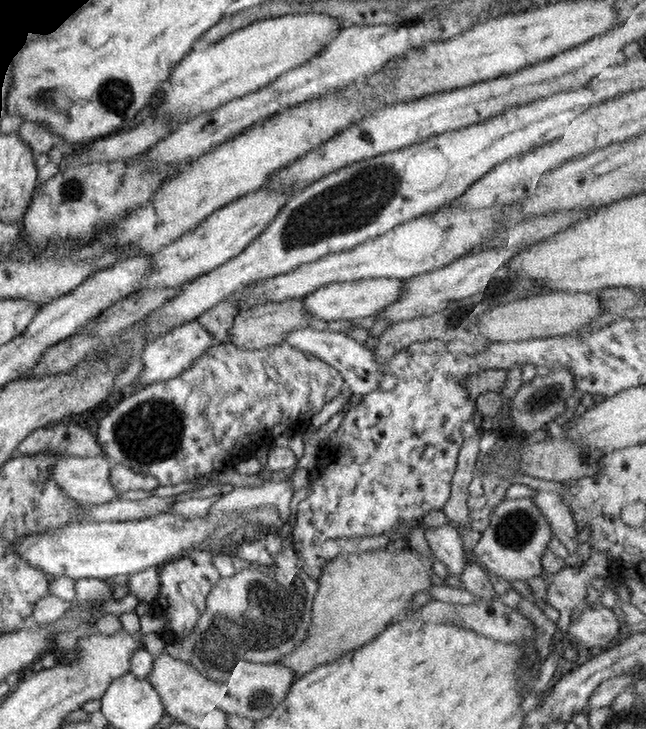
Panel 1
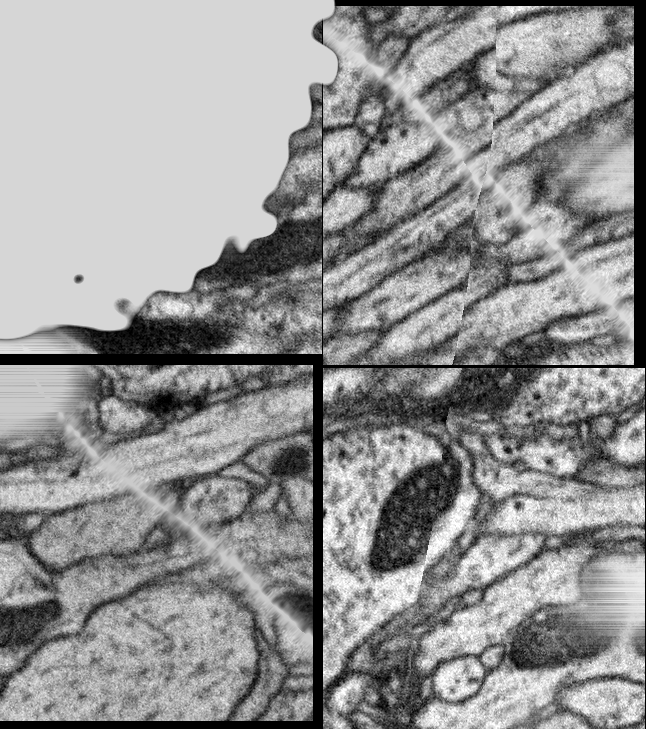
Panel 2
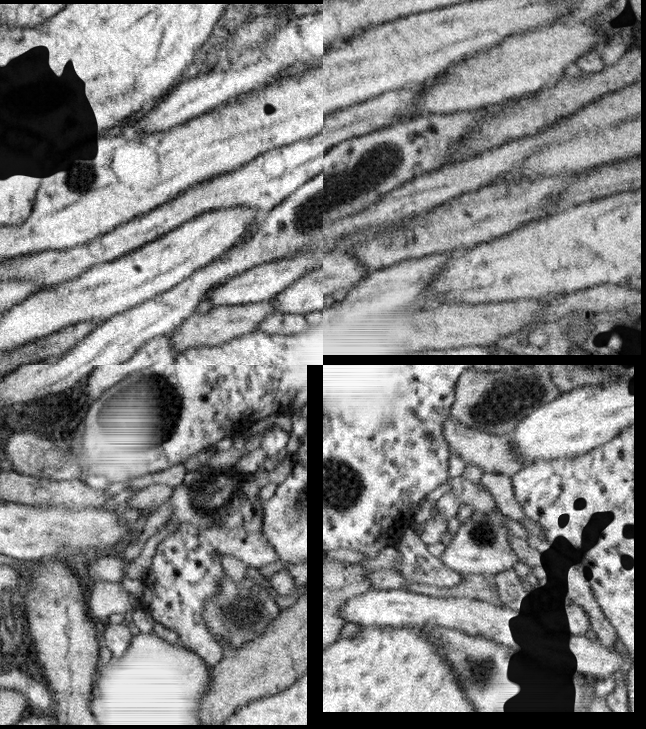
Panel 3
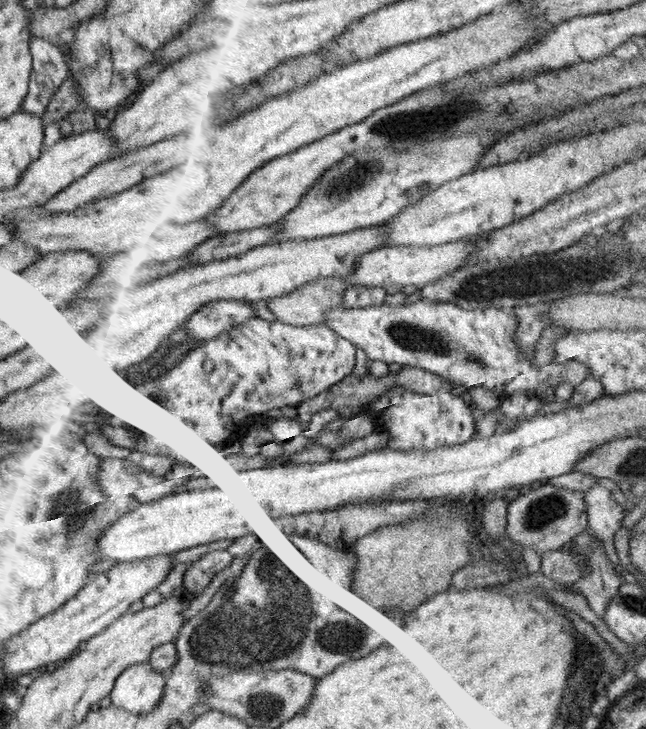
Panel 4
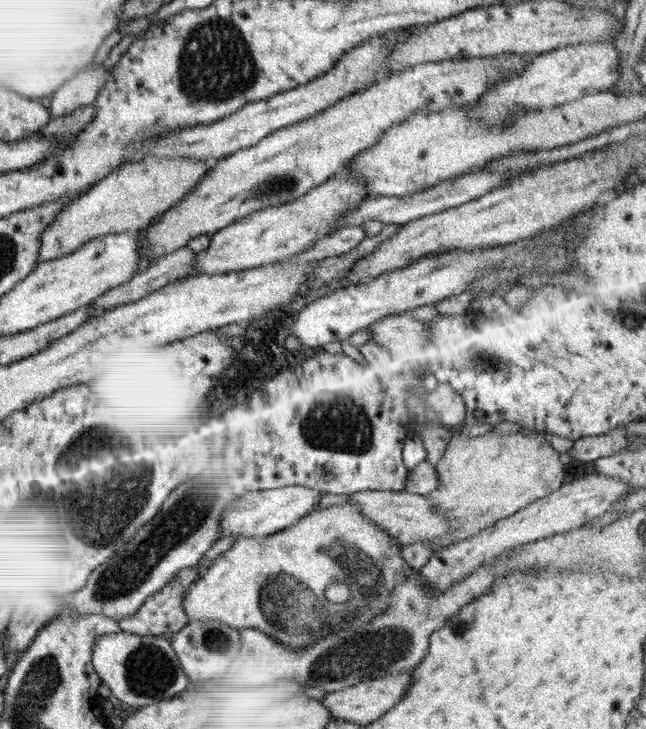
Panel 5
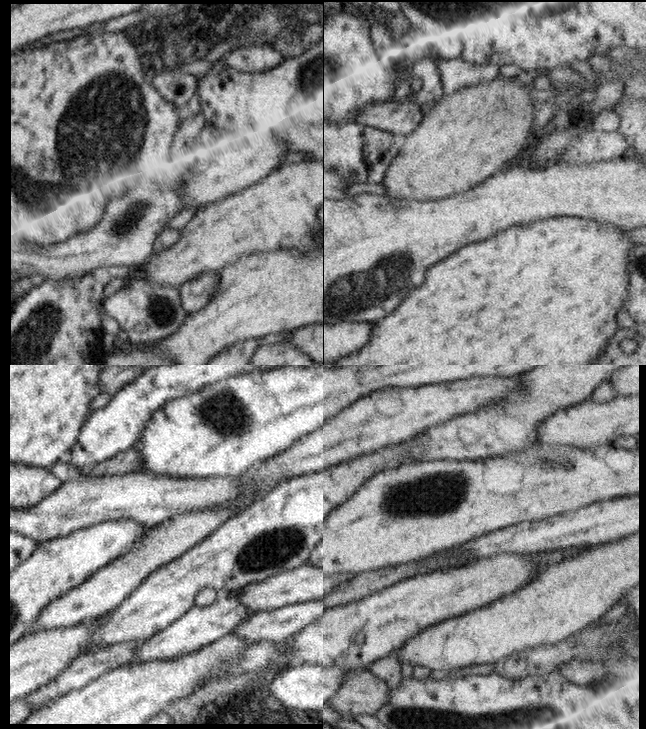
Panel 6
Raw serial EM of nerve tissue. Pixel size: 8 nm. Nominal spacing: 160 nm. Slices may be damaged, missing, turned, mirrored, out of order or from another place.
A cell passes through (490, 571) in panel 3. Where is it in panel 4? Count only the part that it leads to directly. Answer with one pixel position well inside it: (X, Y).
(547, 519)

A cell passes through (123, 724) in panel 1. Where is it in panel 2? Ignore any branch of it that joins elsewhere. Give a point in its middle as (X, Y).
(455, 681)

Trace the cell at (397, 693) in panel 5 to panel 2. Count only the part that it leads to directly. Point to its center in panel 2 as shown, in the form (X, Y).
(614, 704)

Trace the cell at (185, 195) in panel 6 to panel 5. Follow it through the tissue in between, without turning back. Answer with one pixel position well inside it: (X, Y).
(256, 514)

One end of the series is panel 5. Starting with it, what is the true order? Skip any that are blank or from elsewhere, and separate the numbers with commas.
5, 6, 2, 4, 1, 3

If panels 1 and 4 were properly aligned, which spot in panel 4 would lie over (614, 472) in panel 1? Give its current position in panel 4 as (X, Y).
(626, 464)

